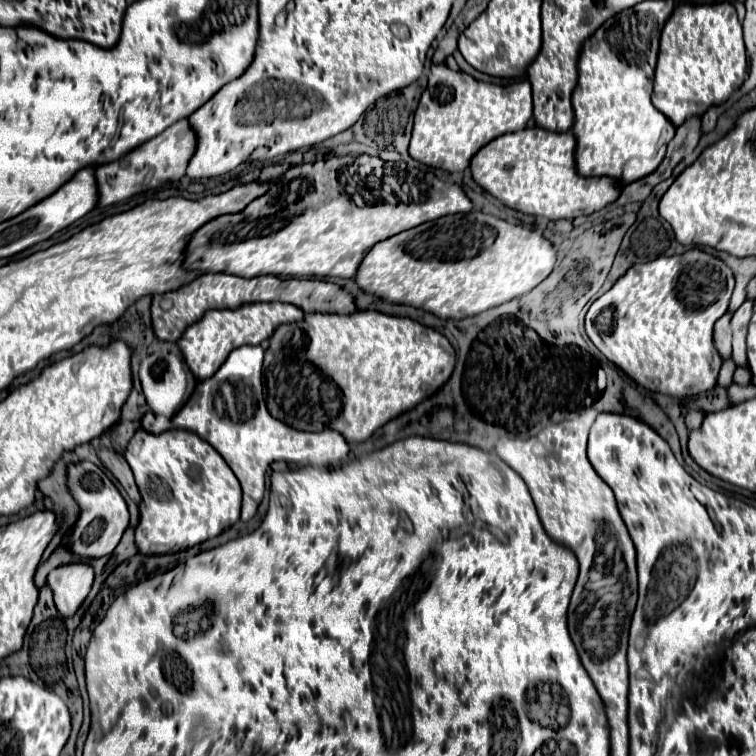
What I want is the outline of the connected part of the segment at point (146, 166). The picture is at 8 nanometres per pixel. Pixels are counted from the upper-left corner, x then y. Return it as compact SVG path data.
M185 119L185 121L177 121L169 125L165 133L159 133L157 137L145 141L145 145L139 145L137 149L133 149L133 153L125 153L117 161L97 167L95 175L97 175L97 185L99 185L99 205L107 207L131 195L143 193L151 187L155 189L169 181L181 179L185 175L189 159L195 153L195 145L197 145L197 135L193 127L189 125L189 119Z

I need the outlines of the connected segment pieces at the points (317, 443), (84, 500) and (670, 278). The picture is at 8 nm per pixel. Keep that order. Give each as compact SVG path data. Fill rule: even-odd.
M237 347L229 353L219 371L195 387L195 397L191 399L167 421L163 423L153 411L147 411L141 419L141 425L149 433L161 433L167 429L187 429L195 431L203 441L213 445L213 449L225 459L243 489L243 507L241 521L249 521L265 493L265 471L276 461L293 463L299 467L331 467L347 457L349 445L333 429L323 429L321 433L297 431L277 419L273 419L265 407L261 395L261 365L263 365L263 347Z
M77 463L75 471L73 471L73 477L69 477L69 491L71 491L73 499L79 505L79 519L73 525L73 533L69 537L67 551L71 551L73 555L81 555L81 557L103 557L103 555L109 555L117 547L123 531L129 525L127 503L121 497L119 489L111 483L111 479L97 465L93 465L93 463ZM93 519L101 519L103 521L103 533L93 543L83 543L81 541L81 533L85 531L85 527Z
M691 249L673 257L657 257L633 265L607 293L593 301L585 315L585 331L595 347L641 387L671 397L699 395L715 387L723 365L713 343L713 325L727 311L733 285L733 271L721 259L701 249Z

